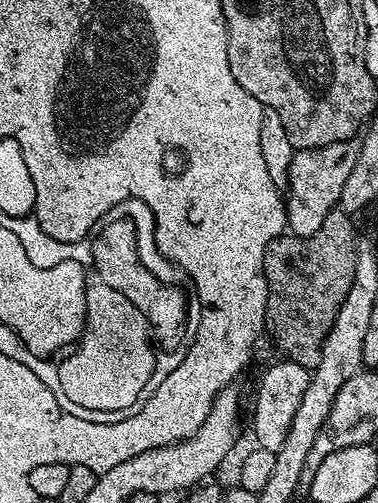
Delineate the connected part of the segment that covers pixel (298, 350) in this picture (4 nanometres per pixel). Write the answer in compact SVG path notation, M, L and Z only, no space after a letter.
M341 208L333 209L325 216L325 224L308 238L280 236L274 238L267 246L263 257L263 275L267 281L267 321L266 329L271 330L275 342L284 350L286 357L292 362L313 368L320 360L319 349L333 328L333 320L337 320L337 312L341 312L341 304L345 304L345 296L349 296L349 288L357 272L357 256L361 239L355 235L352 215Z

